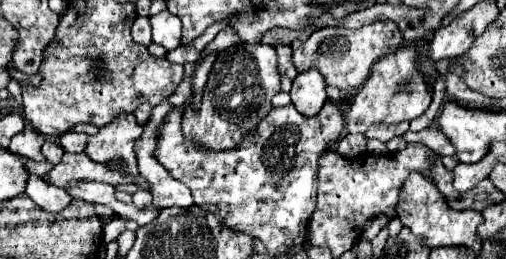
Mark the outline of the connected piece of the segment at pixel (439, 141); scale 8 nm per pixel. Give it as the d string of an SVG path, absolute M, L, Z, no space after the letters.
M435 126L425 128L425 130L421 130L421 132L405 132L403 138L405 138L407 142L421 142L421 144L429 146L431 150L435 150L437 154L441 154L441 156L457 158L453 144L451 144L451 142L447 140L447 136L445 136L439 128L435 128Z

